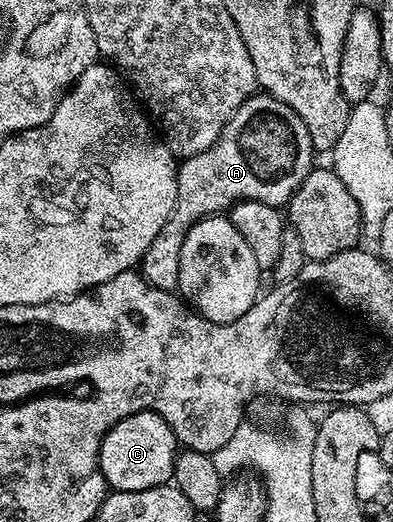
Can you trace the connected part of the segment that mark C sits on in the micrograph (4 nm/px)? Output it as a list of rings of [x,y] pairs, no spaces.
[[[140,410],[119,420],[103,436],[99,464],[106,487],[116,492],[139,492],[166,485],[173,477],[173,465],[179,453],[177,431],[172,430],[155,412]]]

